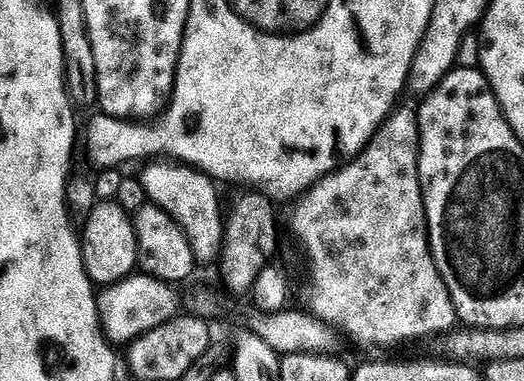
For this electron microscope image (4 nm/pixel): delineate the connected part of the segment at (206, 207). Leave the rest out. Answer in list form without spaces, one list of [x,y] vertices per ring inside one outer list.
[[[155,161],[144,167],[147,168],[138,172],[137,178],[141,181],[148,200],[154,206],[165,209],[165,213],[169,213],[169,217],[181,225],[200,264],[209,262],[211,258],[214,260],[223,241],[225,226],[225,211],[219,208],[216,180],[190,165],[180,165],[175,161]]]

